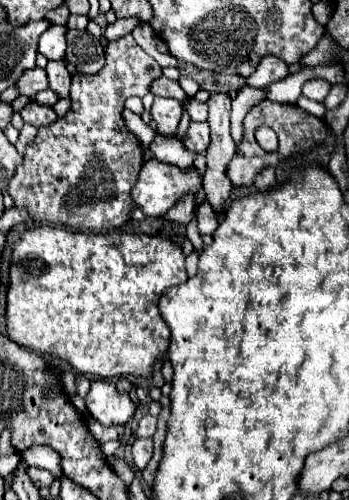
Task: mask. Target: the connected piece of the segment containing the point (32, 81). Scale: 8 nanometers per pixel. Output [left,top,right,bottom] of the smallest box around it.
[18,66,48,98]

